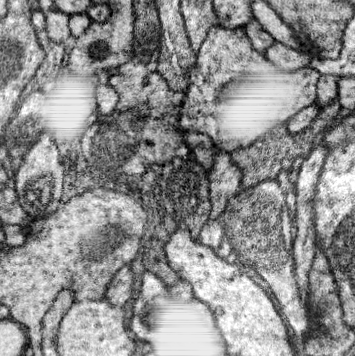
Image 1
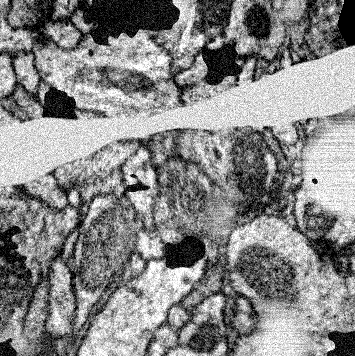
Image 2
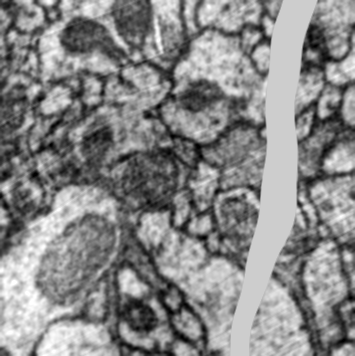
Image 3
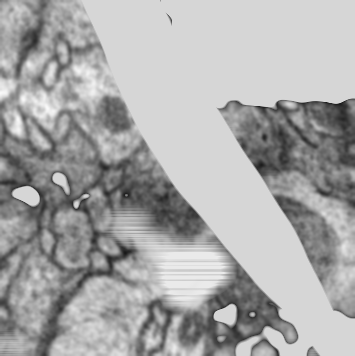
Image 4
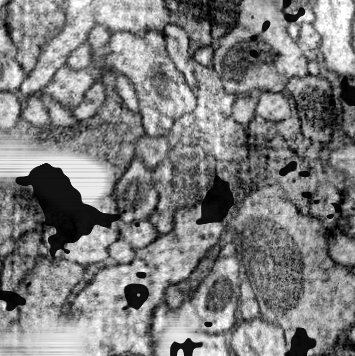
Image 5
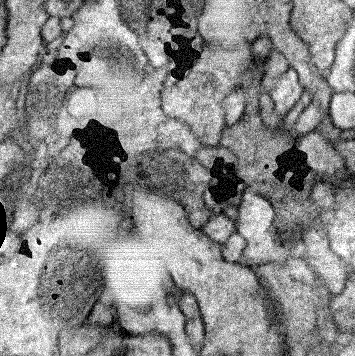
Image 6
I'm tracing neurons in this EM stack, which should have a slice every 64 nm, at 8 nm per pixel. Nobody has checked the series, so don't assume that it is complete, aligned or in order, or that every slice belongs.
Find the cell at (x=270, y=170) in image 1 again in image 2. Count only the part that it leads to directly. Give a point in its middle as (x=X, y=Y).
(x=94, y=164)

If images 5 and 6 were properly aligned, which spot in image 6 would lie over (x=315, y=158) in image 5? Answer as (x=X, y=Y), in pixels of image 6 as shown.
(x=41, y=158)

